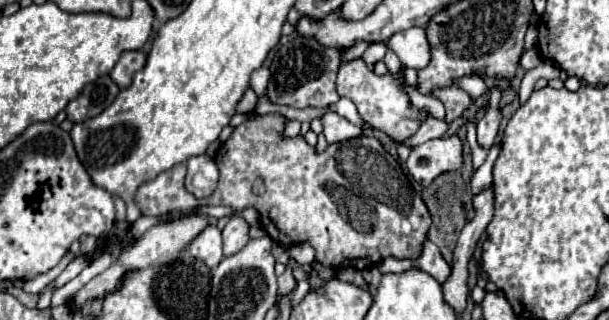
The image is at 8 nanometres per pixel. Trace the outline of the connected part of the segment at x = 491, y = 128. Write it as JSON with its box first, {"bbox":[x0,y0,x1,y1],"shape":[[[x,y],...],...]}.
{"bbox":[476,88,502,148],"shape":[[[492,88],[490,90],[490,106],[486,110],[486,114],[478,120],[476,124],[476,132],[478,132],[478,144],[482,148],[490,148],[496,140],[496,134],[498,134],[498,124],[500,124],[500,110],[498,110],[498,102],[502,98],[502,92],[498,88]]]}

